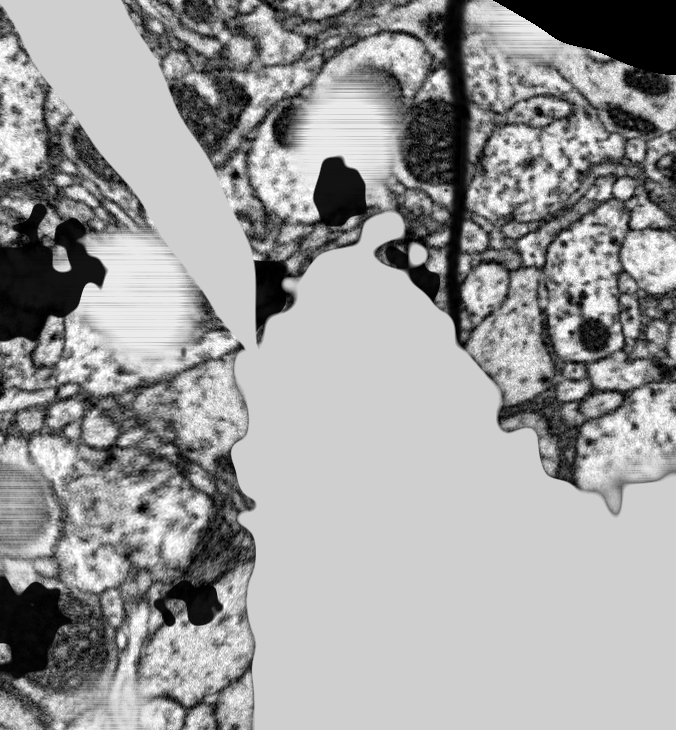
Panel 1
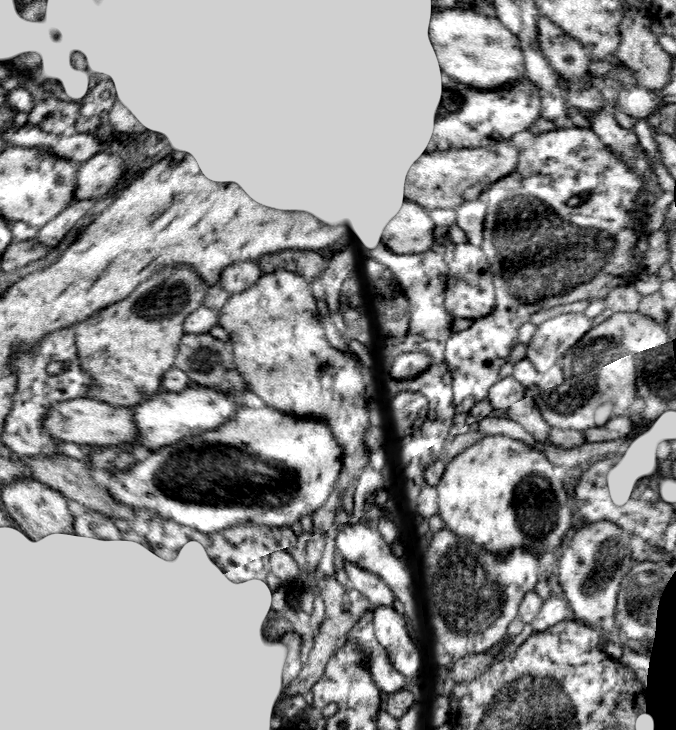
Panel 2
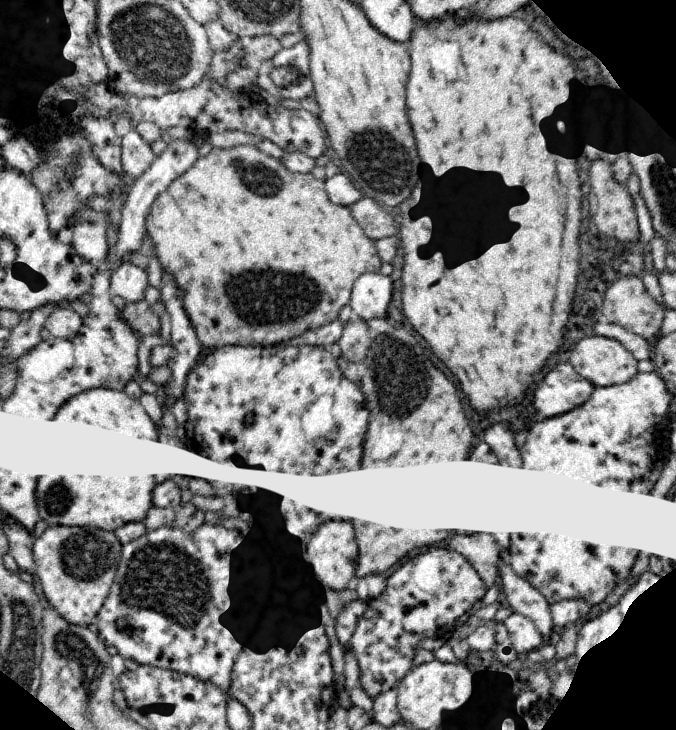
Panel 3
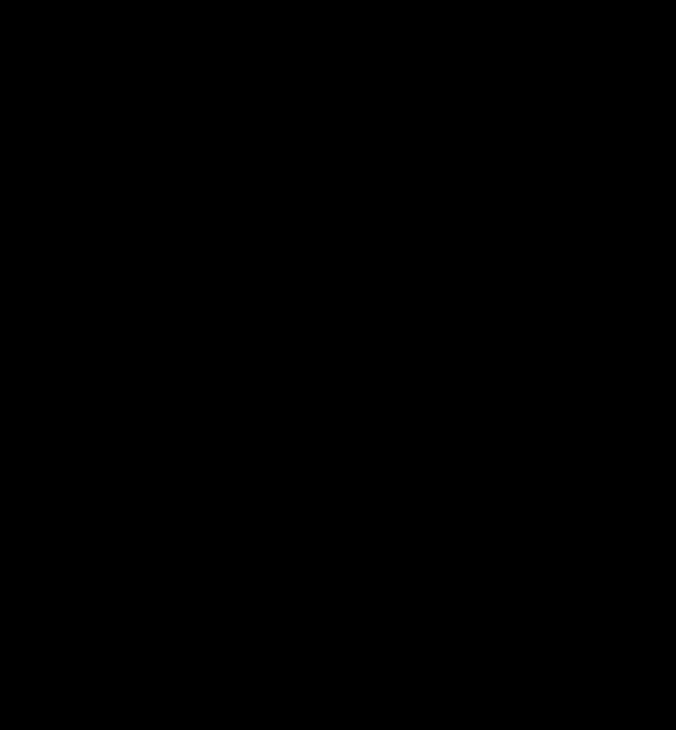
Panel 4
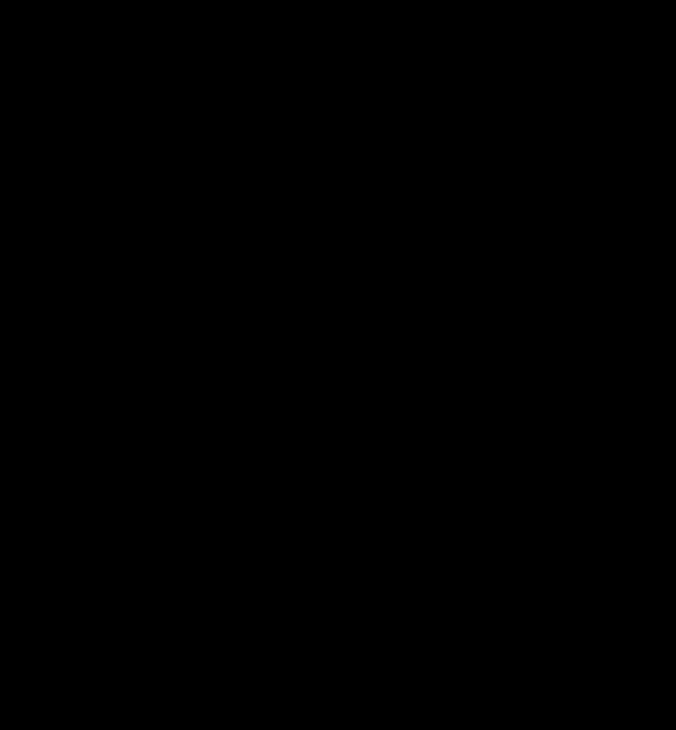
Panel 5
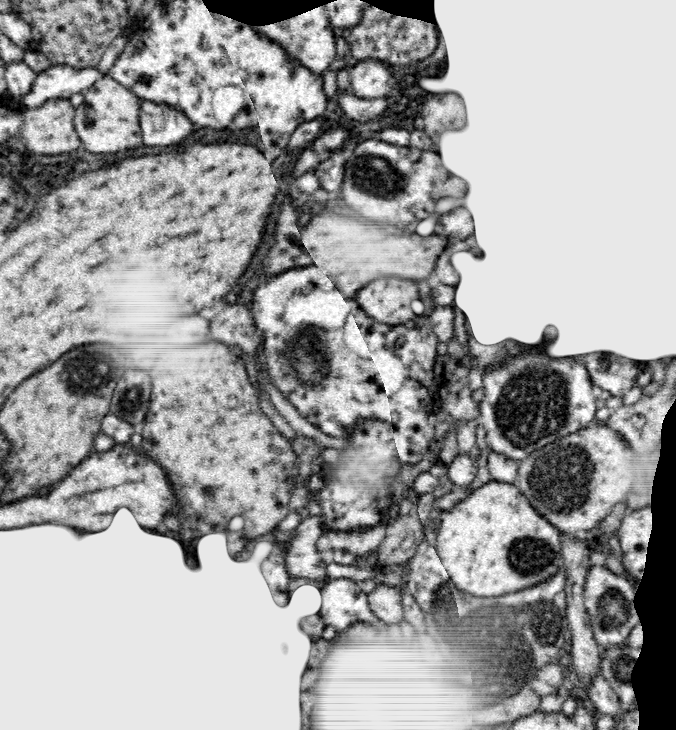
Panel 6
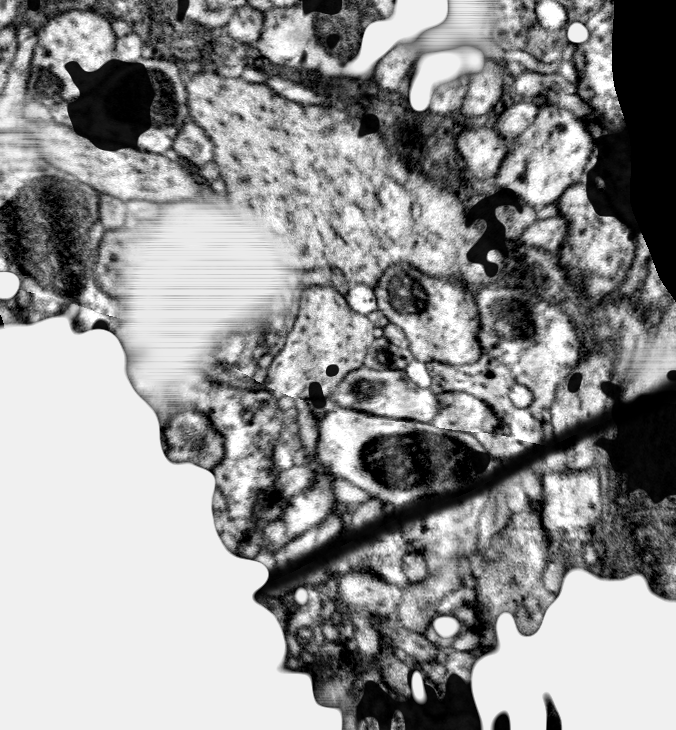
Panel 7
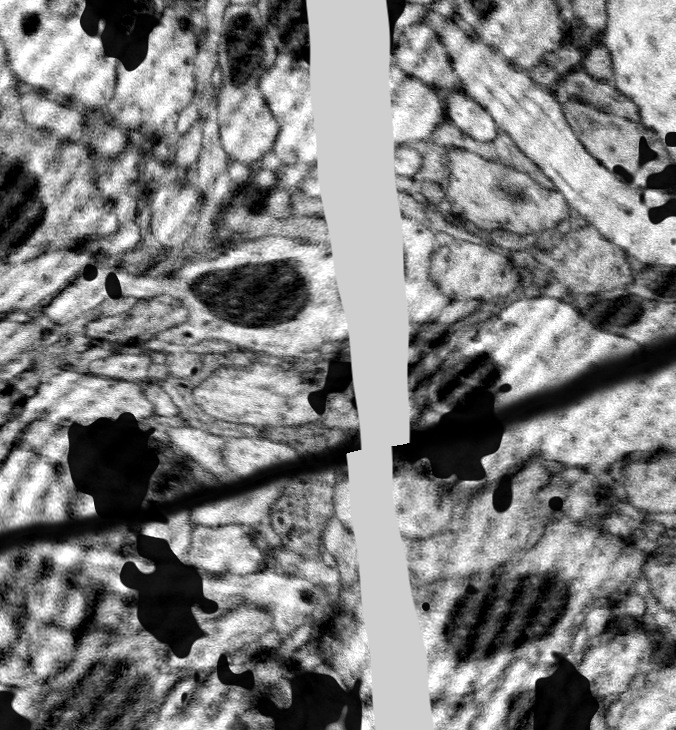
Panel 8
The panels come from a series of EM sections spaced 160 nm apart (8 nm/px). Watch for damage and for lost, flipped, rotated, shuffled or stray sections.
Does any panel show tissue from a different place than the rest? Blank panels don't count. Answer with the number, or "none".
8

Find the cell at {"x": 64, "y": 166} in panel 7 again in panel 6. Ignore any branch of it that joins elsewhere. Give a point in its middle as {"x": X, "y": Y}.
{"x": 333, "y": 256}

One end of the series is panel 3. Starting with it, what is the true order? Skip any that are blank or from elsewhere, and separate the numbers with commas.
3, 1, 6, 2, 7

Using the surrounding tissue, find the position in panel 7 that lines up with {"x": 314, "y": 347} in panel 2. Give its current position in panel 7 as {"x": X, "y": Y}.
{"x": 299, "y": 356}

